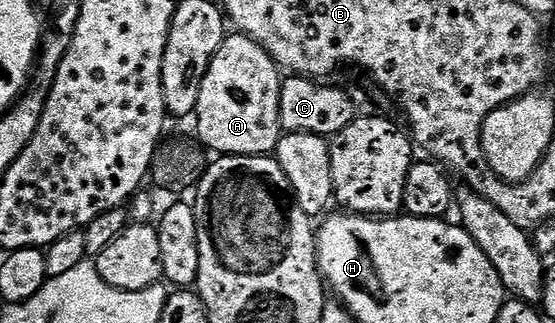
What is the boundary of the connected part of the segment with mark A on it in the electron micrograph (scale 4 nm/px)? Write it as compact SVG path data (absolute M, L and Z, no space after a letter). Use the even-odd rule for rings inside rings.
M242 35L224 37L217 55L209 63L193 114L194 120L199 120L198 140L215 155L262 157L274 154L281 136L280 84L279 66L258 43Z

